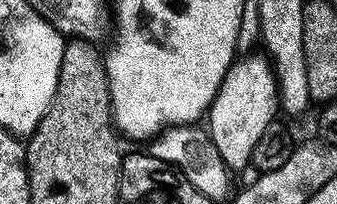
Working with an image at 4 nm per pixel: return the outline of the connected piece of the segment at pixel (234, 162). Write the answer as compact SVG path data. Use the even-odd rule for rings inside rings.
M253 55L250 59L242 58L234 62L233 67L227 73L227 77L221 86L221 92L217 94L207 116L207 131L213 138L215 149L219 151L230 172L249 171L252 164L252 155L259 141L274 126L273 118L279 115L277 77L268 58Z

